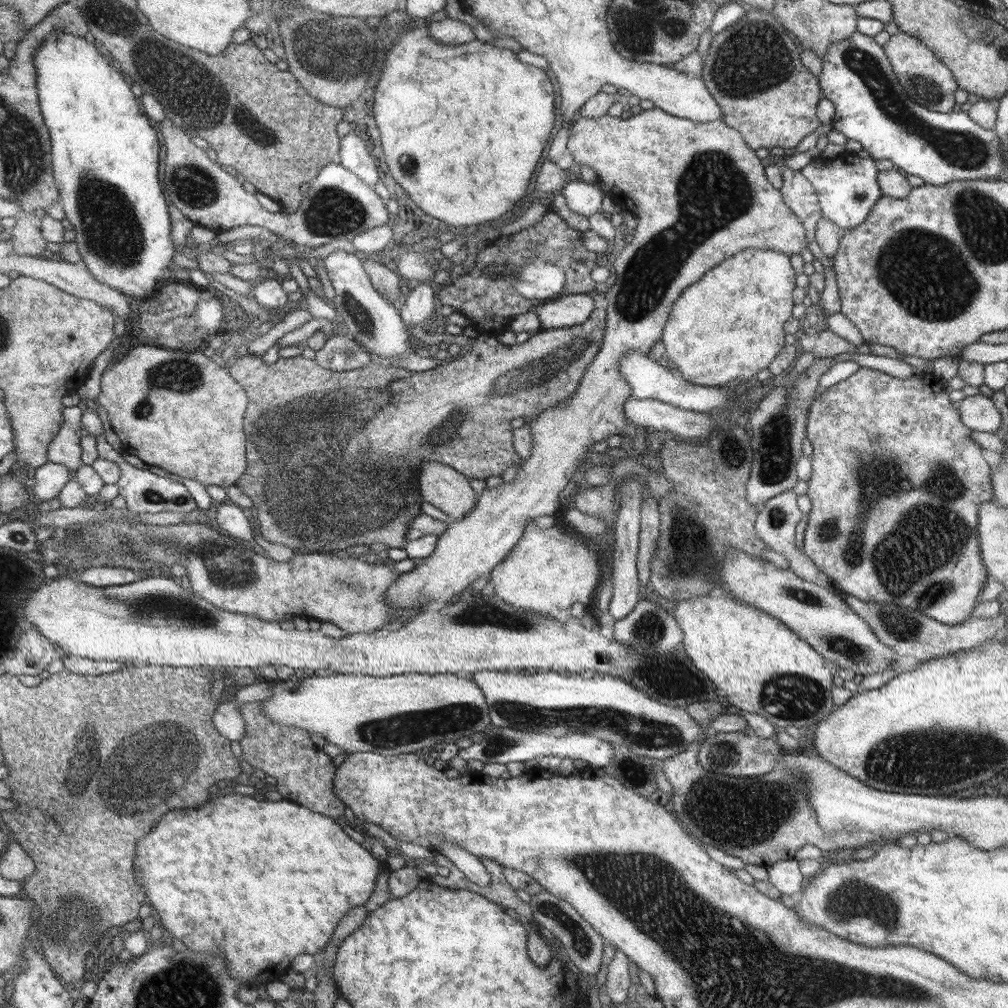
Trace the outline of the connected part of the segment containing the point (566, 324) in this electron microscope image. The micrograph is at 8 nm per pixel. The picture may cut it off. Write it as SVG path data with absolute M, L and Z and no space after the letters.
M589 294L567 295L534 305L530 311L538 319L540 330L565 329L585 322L594 310L593 301Z

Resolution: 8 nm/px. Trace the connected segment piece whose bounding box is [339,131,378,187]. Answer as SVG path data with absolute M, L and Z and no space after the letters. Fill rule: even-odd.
M347 131L340 138L340 166L352 171L357 178L373 187L378 179L373 159L368 155L365 144L355 132Z

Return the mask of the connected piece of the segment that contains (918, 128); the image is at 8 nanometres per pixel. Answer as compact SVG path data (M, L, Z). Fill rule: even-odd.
M852 33L847 39L831 45L821 58L819 73L820 90L825 98L833 102L834 119L830 124L833 130L841 132L846 140L856 140L870 158L889 160L894 168L903 174L913 174L921 178L925 185L943 186L961 180L988 180L1000 178L1004 172L999 152L1000 140L993 129L979 126L965 112L949 111L940 113L921 106L897 82L892 63L868 35Z

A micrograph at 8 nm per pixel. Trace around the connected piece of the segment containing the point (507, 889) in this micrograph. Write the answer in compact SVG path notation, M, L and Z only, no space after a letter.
M479 858L479 860L482 862L485 872L490 876L490 883L484 886L483 890L471 890L471 892L476 892L483 898L495 902L495 904L511 908L518 915L526 918L529 924L531 924L531 928L539 932L538 926L533 923L529 905L515 895L515 890L507 884L502 875L502 868L492 860L486 860L486 858Z

